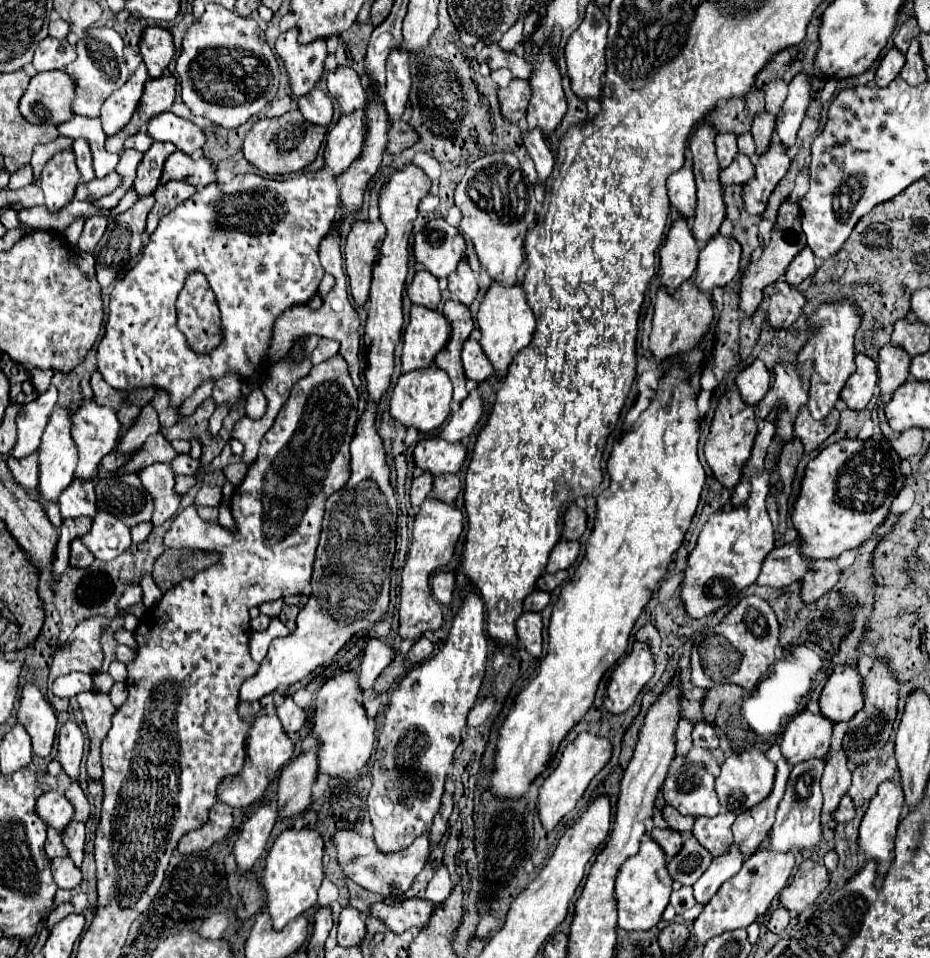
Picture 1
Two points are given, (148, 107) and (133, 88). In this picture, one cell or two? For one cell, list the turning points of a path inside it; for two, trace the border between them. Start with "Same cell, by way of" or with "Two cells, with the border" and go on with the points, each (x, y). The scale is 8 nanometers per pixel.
Two cells, with the border (108, 136), (116, 135), (129, 124), (133, 113), (135, 113), (141, 102), (145, 83), (150, 78)

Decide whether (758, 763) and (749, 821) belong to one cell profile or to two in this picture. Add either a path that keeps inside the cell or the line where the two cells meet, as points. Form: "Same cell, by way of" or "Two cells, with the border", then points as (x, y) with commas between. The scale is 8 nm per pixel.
Two cells, with the border (736, 816), (748, 811), (751, 807), (757, 806), (757, 803), (761, 803), (763, 799), (769, 796), (774, 785), (776, 763)

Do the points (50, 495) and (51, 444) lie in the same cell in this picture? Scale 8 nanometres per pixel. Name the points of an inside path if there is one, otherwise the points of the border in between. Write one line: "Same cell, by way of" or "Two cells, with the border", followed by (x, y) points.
Same cell, by way of (56, 462)

